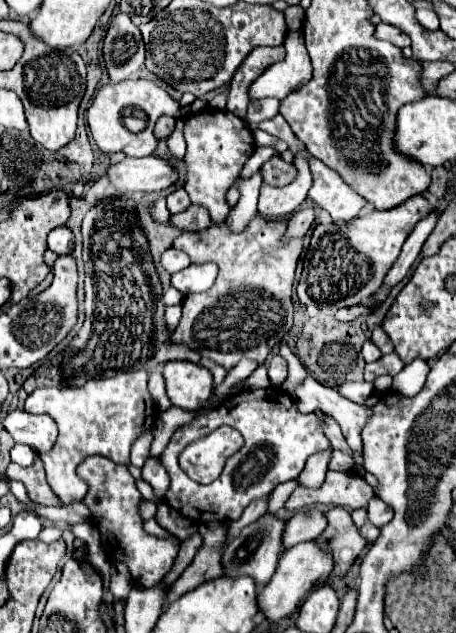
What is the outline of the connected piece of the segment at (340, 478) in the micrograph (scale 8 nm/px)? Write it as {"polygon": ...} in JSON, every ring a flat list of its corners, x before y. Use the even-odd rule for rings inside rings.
{"polygon":[[328,472,326,480,316,490,306,490,298,486,286,502,286,510,308,508,310,504,334,504,348,510,366,508,368,500,374,496,372,486,354,472]]}

